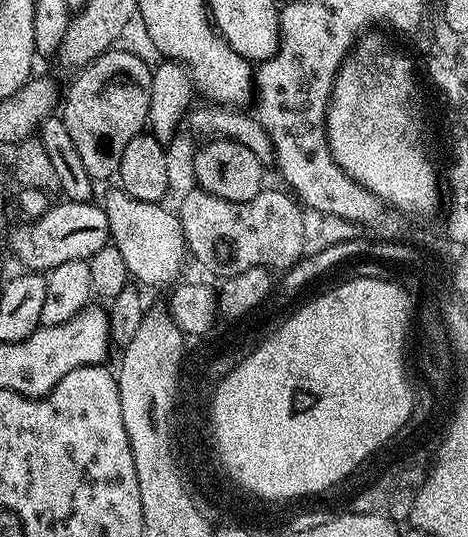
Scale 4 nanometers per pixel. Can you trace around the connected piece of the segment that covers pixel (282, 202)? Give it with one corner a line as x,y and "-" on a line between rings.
192,188
192,191
181,200
180,210
178,209
187,253
191,257
193,254
202,265
209,266
220,280
234,276
238,272
246,272
255,266
262,266
269,272
288,270
289,267
305,257
303,250
303,242
306,239
306,230
304,233
305,211
301,209
297,199
291,193
280,190
265,188
258,196
254,196
254,200
231,202
222,200
218,196
210,196
202,189

